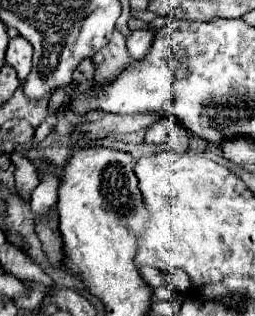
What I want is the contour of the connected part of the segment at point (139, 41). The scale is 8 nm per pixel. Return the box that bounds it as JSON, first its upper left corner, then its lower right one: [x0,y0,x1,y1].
[127,28,155,60]

